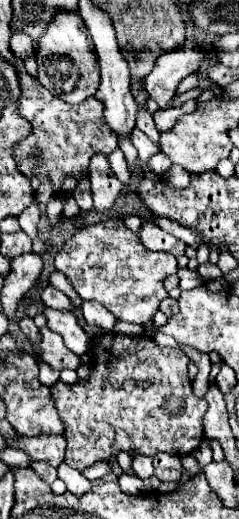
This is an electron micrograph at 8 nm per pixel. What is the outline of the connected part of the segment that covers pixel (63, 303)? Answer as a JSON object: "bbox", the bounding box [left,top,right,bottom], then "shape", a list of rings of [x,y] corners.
{"bbox":[42,285,72,311],"shape":[[[48,285],[44,291],[42,291],[42,303],[46,307],[52,307],[52,309],[58,309],[58,311],[72,311],[72,301],[58,289],[54,289],[52,285]]]}

